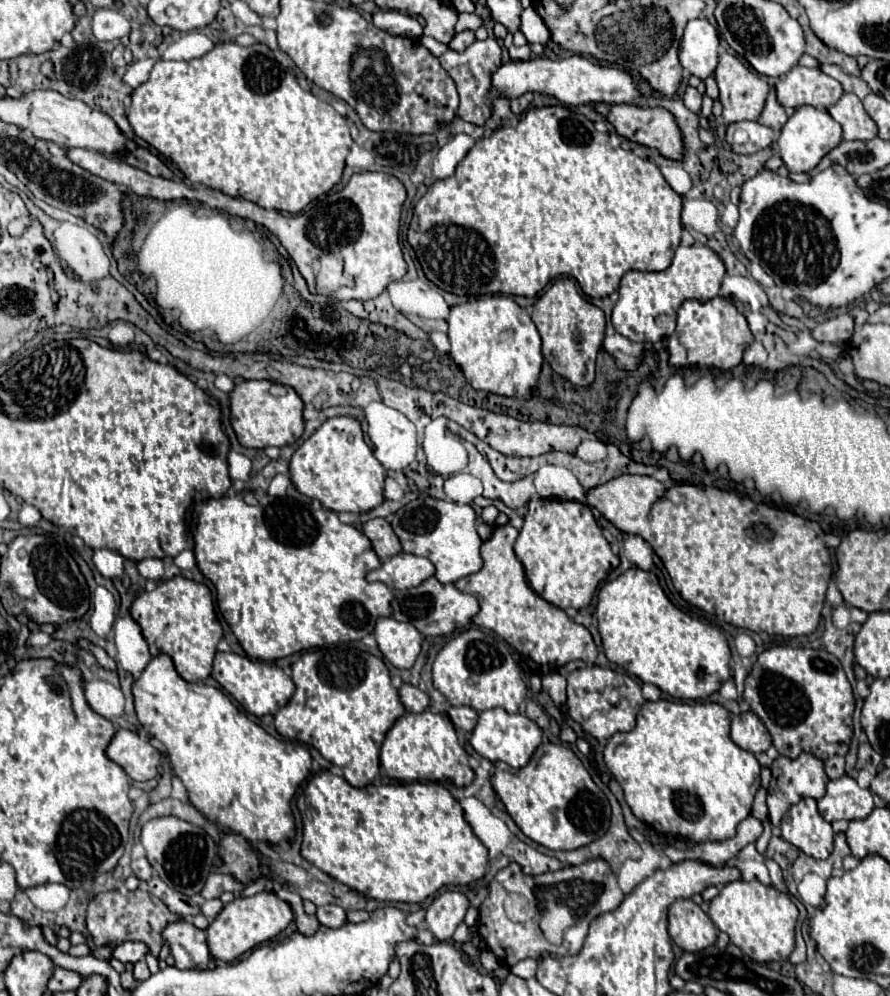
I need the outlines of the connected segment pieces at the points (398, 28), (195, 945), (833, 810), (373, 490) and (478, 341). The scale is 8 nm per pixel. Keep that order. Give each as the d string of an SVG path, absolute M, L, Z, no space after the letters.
M374 11L372 23L378 29L384 29L392 35L404 35L404 37L414 37L414 39L422 35L422 25L418 23L418 19L412 15L402 15L398 11Z
M178 919L164 929L164 941L170 947L170 955L178 969L206 969L210 951L206 945L206 933L196 929L190 921Z
M850 775L828 781L826 795L818 801L818 811L826 821L864 819L874 809L874 797L868 789L860 789Z
M332 417L300 445L290 461L290 479L294 487L336 513L366 513L384 501L386 469L376 461L364 441L360 421L354 417Z
M488 295L454 305L446 321L450 355L474 389L504 397L530 397L536 389L544 359L540 351L540 335L526 309L522 309L512 297Z

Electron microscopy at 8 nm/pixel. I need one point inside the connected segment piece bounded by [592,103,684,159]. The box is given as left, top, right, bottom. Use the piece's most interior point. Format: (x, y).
(654, 127)

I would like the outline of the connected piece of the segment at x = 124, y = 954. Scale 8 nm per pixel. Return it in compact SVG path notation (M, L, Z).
M126 941L124 945L118 945L114 949L114 955L118 961L122 963L136 963L140 959L144 959L144 955L148 953L148 945L144 945L144 941Z

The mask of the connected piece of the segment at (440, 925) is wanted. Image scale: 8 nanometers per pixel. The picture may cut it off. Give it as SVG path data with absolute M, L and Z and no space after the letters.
M460 891L440 893L426 911L426 925L438 941L452 939L456 927L464 921L470 903L468 897Z

